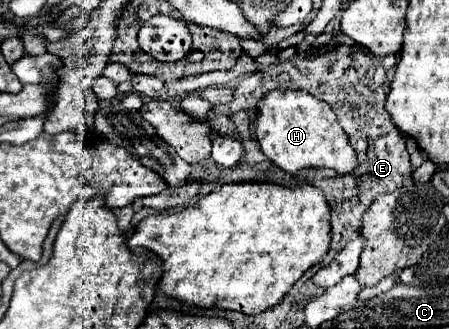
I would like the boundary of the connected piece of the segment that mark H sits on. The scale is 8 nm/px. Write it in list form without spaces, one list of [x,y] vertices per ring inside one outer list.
[[[272,91],[260,101],[256,119],[256,139],[262,153],[282,171],[296,175],[302,169],[328,167],[340,175],[358,167],[356,151],[348,143],[348,135],[340,127],[328,103],[306,91]]]

